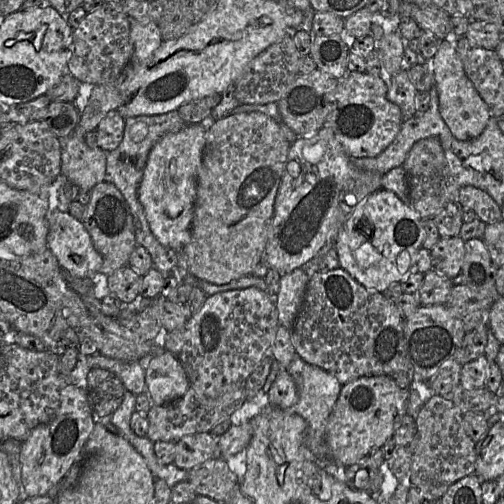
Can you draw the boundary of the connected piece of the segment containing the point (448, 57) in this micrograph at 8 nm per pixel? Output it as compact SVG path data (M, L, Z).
M452 39L441 41L436 54L431 60L431 66L439 97L440 114L451 133L460 141L478 137L491 117L491 108L484 102L465 74L463 63L456 52Z

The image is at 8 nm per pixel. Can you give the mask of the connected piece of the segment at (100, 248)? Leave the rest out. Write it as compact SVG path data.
M104 180L92 188L90 201L85 206L85 212L81 220L91 236L95 249L99 252L103 259L103 264L98 276L98 281L101 281L102 286L104 277L107 277L115 270L128 265L130 255L136 245L138 245L135 238L133 216L121 191L113 183Z

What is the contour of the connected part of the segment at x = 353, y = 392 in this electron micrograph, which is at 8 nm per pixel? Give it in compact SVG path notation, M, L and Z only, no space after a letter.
M386 375L362 376L342 385L339 397L329 416L326 427L326 444L331 458L341 466L351 466L369 457L373 449L380 448L390 438L404 415L407 414L409 390L400 388Z

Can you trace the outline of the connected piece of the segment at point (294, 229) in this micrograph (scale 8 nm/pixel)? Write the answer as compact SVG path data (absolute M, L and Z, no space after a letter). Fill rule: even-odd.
M322 127L308 136L297 137L288 150L274 199L274 213L268 227L262 262L281 275L303 268L324 246L330 230L336 224L340 194L348 190L359 201L381 188L408 201L404 168L392 168L384 174L356 168L329 127Z

